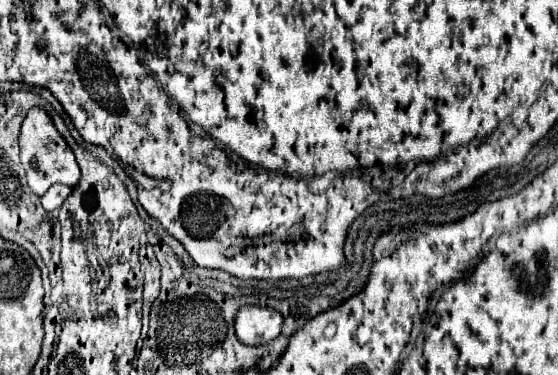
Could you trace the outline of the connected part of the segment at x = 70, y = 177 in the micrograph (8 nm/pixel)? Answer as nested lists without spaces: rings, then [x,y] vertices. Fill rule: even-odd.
[[[32,108],[26,114],[24,122],[22,122],[22,130],[20,130],[20,160],[22,160],[22,166],[26,170],[28,186],[30,186],[30,190],[36,196],[42,196],[54,184],[42,196],[42,208],[46,212],[58,210],[60,204],[64,204],[64,200],[68,200],[68,196],[72,194],[72,188],[80,182],[80,168],[76,164],[74,152],[68,148],[68,144],[64,142],[64,138],[54,128],[52,118],[42,108]]]

